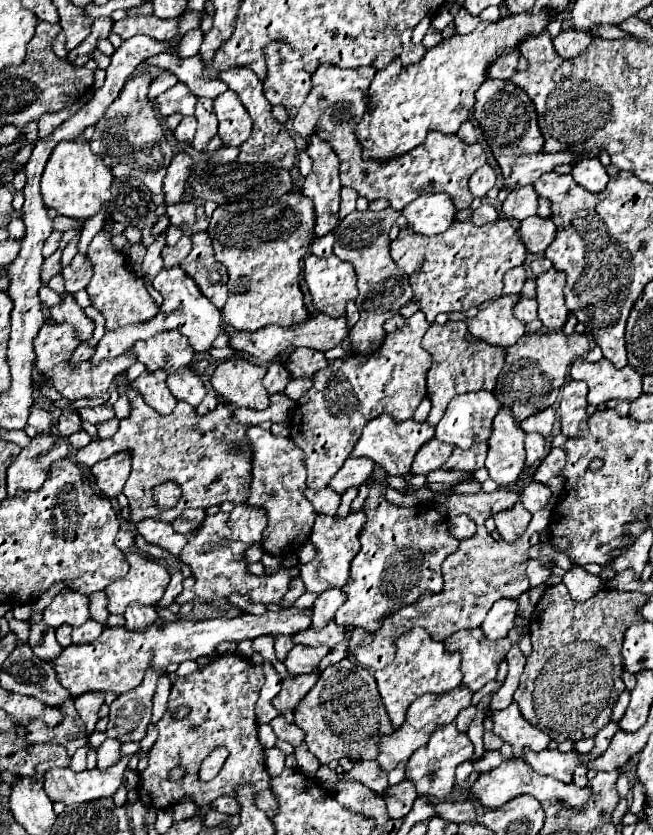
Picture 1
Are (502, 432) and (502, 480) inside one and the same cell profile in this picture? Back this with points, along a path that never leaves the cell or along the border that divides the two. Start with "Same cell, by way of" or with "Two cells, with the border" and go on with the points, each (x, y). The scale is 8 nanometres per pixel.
Same cell, by way of (517, 466)

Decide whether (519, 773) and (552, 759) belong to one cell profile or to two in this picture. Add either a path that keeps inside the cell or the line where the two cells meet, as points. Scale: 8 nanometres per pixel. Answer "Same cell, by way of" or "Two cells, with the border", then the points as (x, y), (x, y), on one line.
Two cells, with the border (519, 757), (527, 766), (530, 766), (539, 774), (556, 778), (564, 783), (572, 781)

